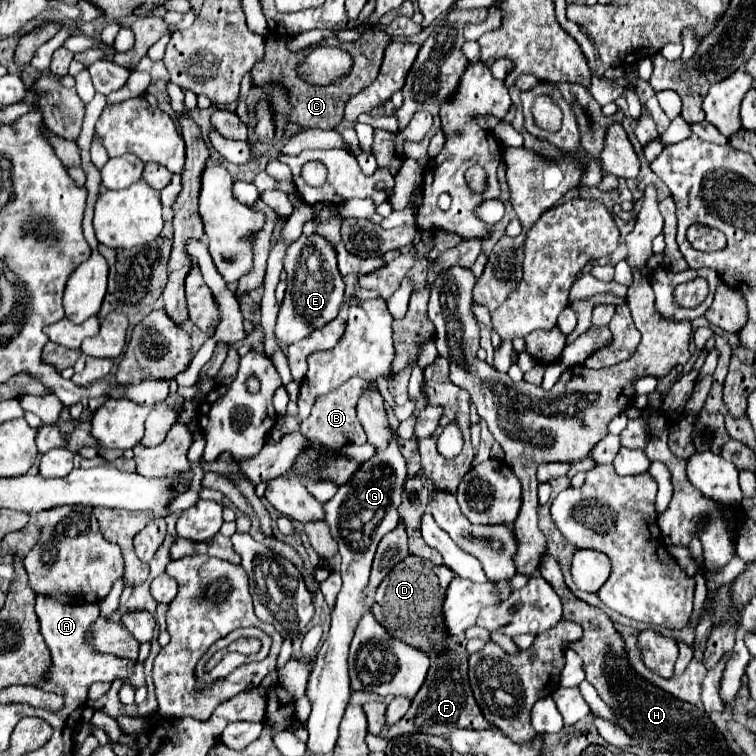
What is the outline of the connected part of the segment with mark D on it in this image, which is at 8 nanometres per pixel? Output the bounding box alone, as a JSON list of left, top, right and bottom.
[373,555,455,657]

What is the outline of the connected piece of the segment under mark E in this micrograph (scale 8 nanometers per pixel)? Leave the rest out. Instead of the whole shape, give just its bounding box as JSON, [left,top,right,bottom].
[275,233,343,343]

